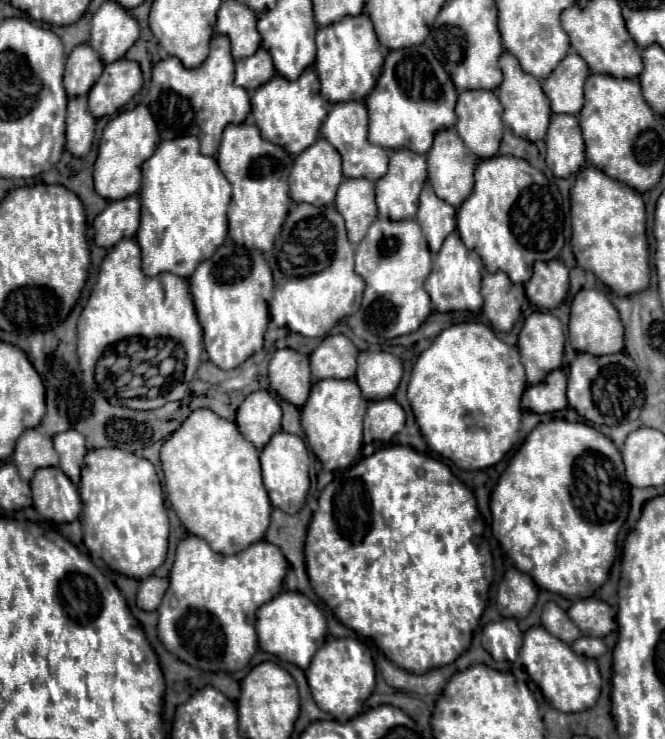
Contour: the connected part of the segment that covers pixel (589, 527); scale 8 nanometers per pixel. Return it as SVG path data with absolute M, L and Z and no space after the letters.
M566 419L538 423L510 461L510 467L502 473L490 499L492 533L514 567L530 575L540 589L558 593L566 599L578 599L578 595L580 599L592 597L596 589L604 585L616 557L616 535L630 509L628 493L622 491L626 489L622 479L618 479L618 483L614 481L608 487L610 491L604 491L602 481L598 483L598 479L592 479L594 473L590 471L594 465L588 465L588 449L616 449L616 445L584 423L570 423Z

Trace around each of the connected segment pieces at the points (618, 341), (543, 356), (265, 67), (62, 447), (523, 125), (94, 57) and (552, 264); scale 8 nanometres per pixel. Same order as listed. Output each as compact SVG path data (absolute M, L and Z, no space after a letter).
M580 289L570 307L570 323L568 323L568 341L576 351L606 355L620 353L624 349L624 327L616 307L608 301L602 291L596 289Z
M534 311L520 331L518 349L530 385L546 379L546 373L560 369L564 351L562 323L552 313Z
M260 47L252 57L236 61L236 85L244 87L246 91L254 91L266 81L274 77L274 65L270 53Z
M68 429L64 433L54 435L54 449L60 457L60 469L70 477L70 481L74 481L74 485L78 485L80 469L86 455L82 433L78 433L76 429Z
M504 53L500 57L500 69L502 69L502 75L504 75L504 81L498 87L498 97L500 97L502 107L504 107L504 115L502 115L504 125L510 127L516 137L522 137L526 141L544 139L546 129L550 125L552 111L550 111L550 103L548 103L548 99L546 99L546 95L540 87L540 81L536 77L524 73L518 65L518 59L510 53Z
M88 43L78 45L68 55L66 73L64 73L64 89L68 97L86 95L92 89L94 81L98 81L98 77L102 75L102 69L104 63L98 57L98 53L94 53L94 49L90 49Z
M560 259L536 261L532 279L526 283L526 297L540 309L558 307L568 293L568 269Z

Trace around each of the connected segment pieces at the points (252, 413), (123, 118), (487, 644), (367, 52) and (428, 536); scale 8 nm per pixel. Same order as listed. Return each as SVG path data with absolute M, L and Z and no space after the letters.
M268 391L250 393L238 407L236 415L240 433L252 441L258 451L264 449L266 441L270 441L270 437L280 431L280 421L282 409Z
M136 105L134 109L118 113L104 129L100 147L98 147L98 159L94 167L94 187L96 193L104 199L122 199L136 195L142 181L142 161L154 153L158 145L158 129L156 121L152 119L146 105Z
M502 619L488 623L482 631L482 647L492 653L494 659L514 661L522 645L522 633L514 619Z
M366 13L358 17L344 17L338 23L318 29L316 33L318 57L316 57L316 73L322 83L322 97L330 103L342 101L364 101L374 89L380 73L384 53L378 45L372 21Z
M394 444L377 450L374 455L366 459L360 459L356 465L352 465L346 471L338 471L334 475L334 481L324 487L318 499L318 511L314 513L312 523L308 527L306 571L316 595L334 611L334 615L346 627L354 629L362 637L374 639L374 643L382 649L382 653L398 667L410 673L426 673L432 667L442 667L456 661L470 647L472 631L476 629L488 601L488 590L493 575L492 555L486 546L483 532L484 522L478 511L474 493L460 479L456 479L442 461L432 459L424 453L418 453L412 447Z

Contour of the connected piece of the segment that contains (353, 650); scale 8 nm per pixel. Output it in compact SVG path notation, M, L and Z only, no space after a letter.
M328 637L328 641L318 649L314 655L308 671L308 685L312 689L312 697L316 705L334 715L336 721L350 721L362 711L364 701L372 695L376 685L376 669L370 651L356 639L334 639Z

